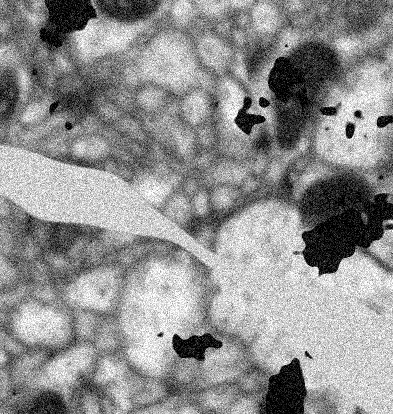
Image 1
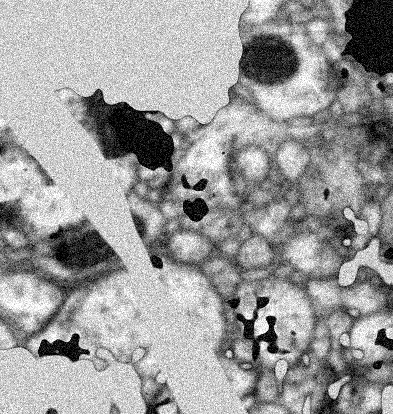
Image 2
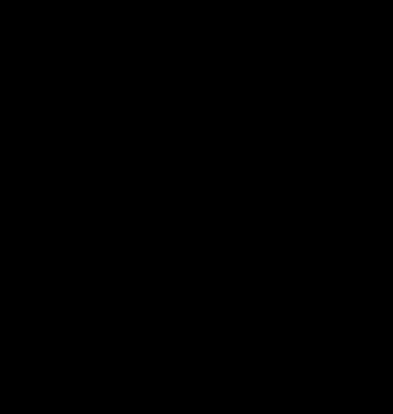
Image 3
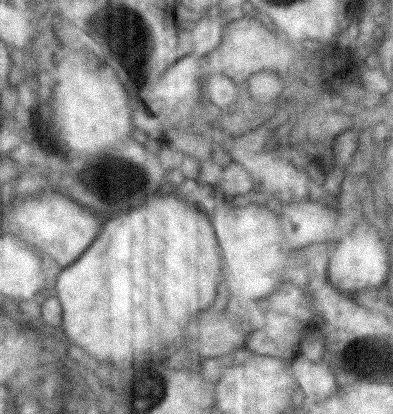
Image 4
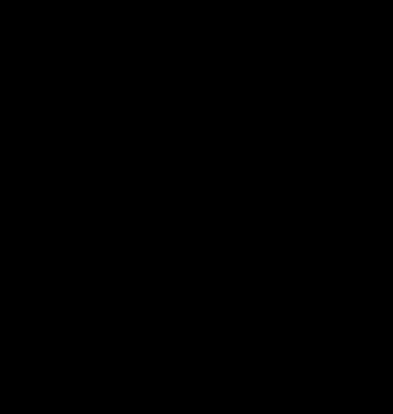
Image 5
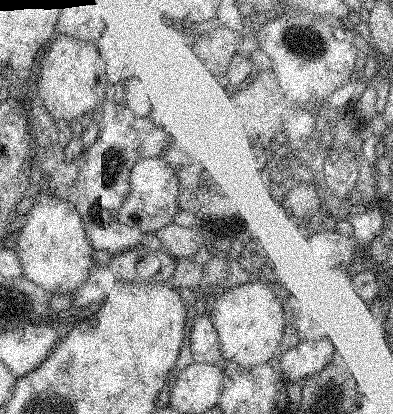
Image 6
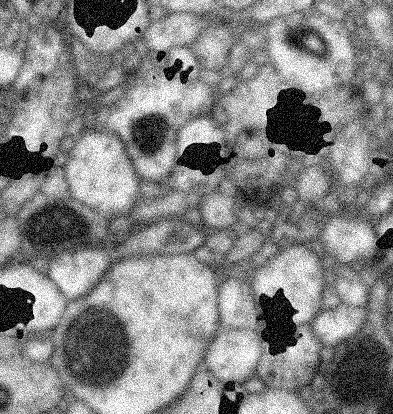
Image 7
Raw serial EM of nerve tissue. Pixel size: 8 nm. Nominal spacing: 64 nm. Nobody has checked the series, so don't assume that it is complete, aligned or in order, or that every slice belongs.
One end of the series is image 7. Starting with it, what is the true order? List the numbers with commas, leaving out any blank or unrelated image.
7, 6, 2, 4, 1

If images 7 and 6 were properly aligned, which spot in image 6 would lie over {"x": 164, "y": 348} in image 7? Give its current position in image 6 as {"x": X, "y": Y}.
{"x": 127, "y": 380}

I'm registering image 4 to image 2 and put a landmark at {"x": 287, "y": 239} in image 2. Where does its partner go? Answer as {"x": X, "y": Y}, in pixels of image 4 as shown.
{"x": 266, "y": 167}

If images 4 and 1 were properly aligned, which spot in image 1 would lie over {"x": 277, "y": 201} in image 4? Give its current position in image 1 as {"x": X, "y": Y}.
{"x": 121, "y": 259}

